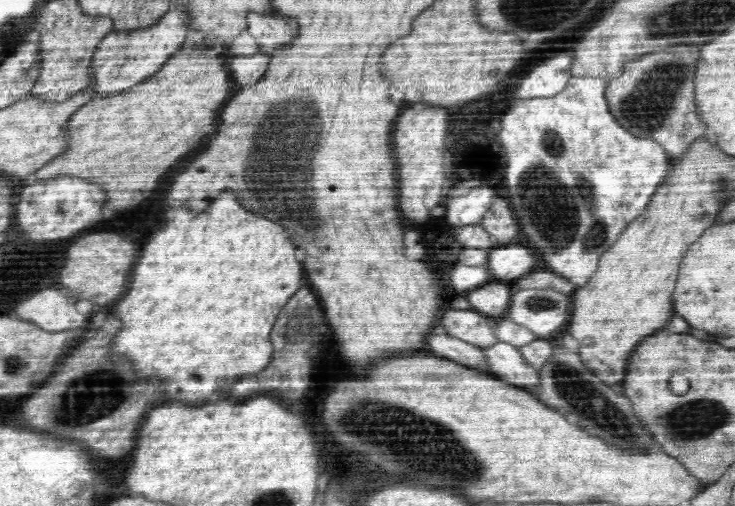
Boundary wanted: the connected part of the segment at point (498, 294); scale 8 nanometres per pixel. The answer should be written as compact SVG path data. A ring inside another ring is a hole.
M488 284L488 286L474 288L468 291L470 294L464 294L464 296L468 296L472 310L503 318L512 300L512 288L508 286L510 284Z

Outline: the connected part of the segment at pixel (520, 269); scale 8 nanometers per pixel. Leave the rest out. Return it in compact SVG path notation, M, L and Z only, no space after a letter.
M512 244L506 248L496 248L490 252L488 268L490 276L497 282L508 282L512 278L520 278L524 274L530 274L540 270L542 262L538 262L538 256L520 244Z

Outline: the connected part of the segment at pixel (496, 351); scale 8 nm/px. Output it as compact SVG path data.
M498 342L492 348L486 348L486 358L488 358L488 370L498 374L504 382L510 382L514 386L528 386L528 384L538 384L540 380L540 370L532 368L522 354L518 352L516 346Z

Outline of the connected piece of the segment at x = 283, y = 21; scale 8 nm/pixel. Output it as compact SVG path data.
M248 14L248 28L254 36L258 50L274 52L276 46L292 42L298 36L298 22L290 16L264 16Z

